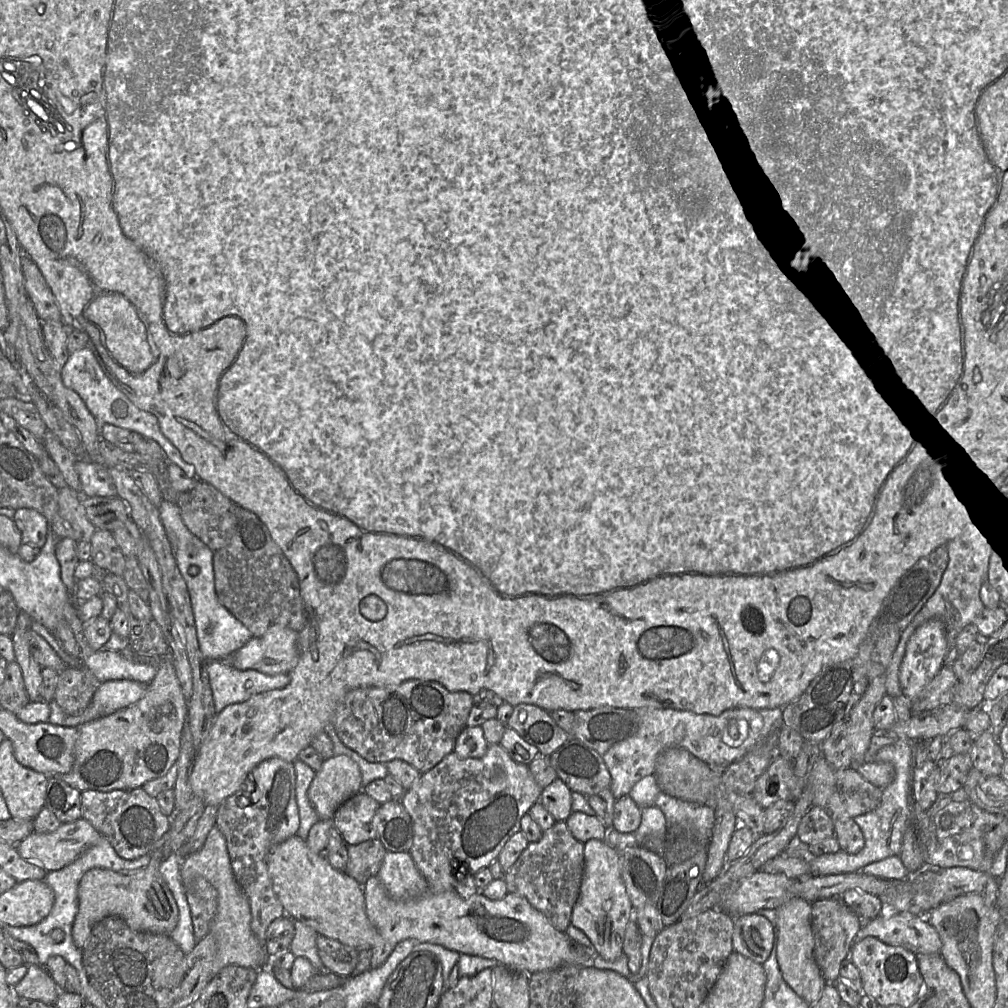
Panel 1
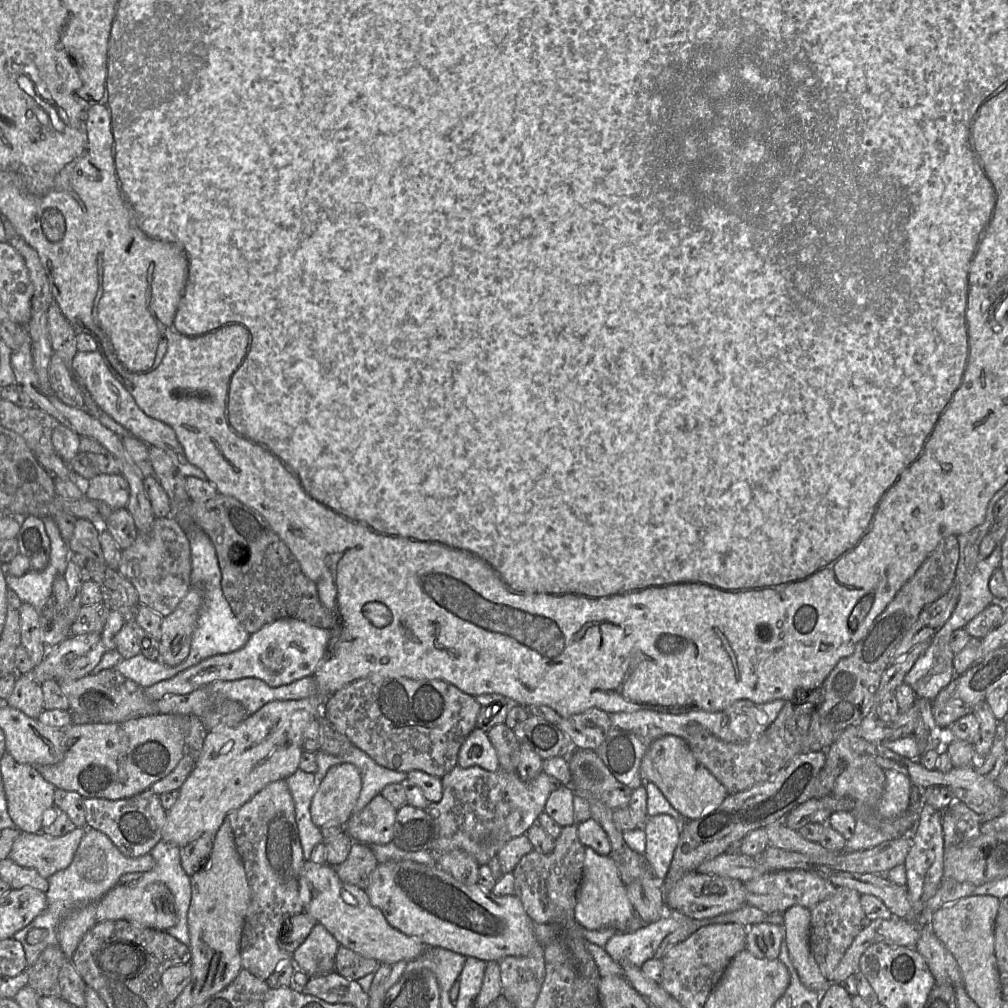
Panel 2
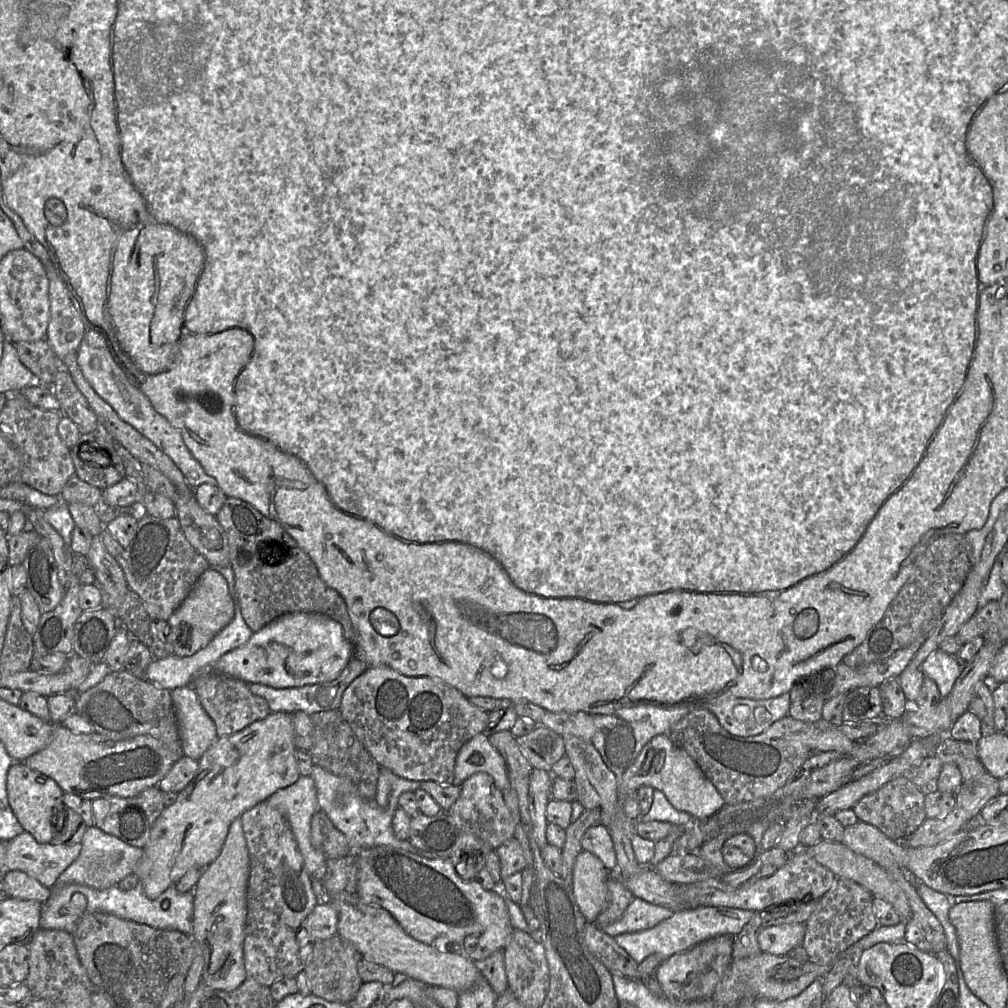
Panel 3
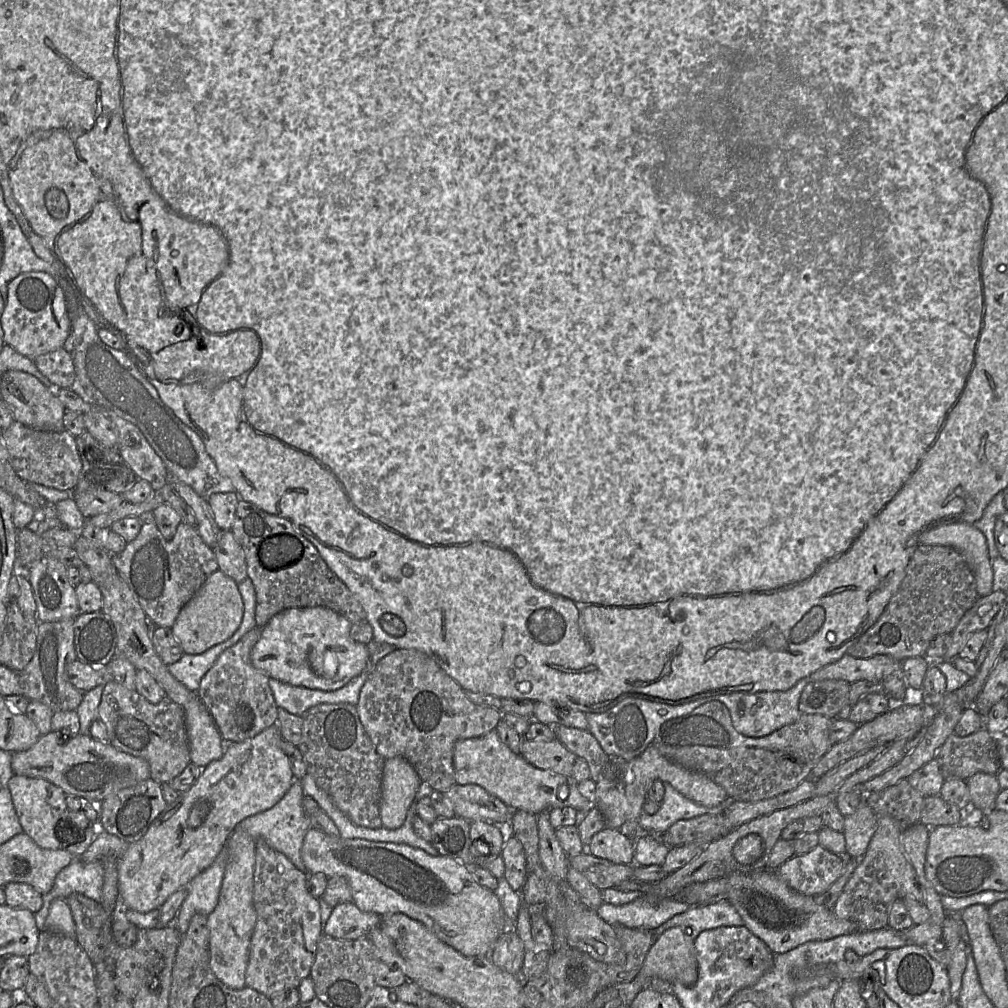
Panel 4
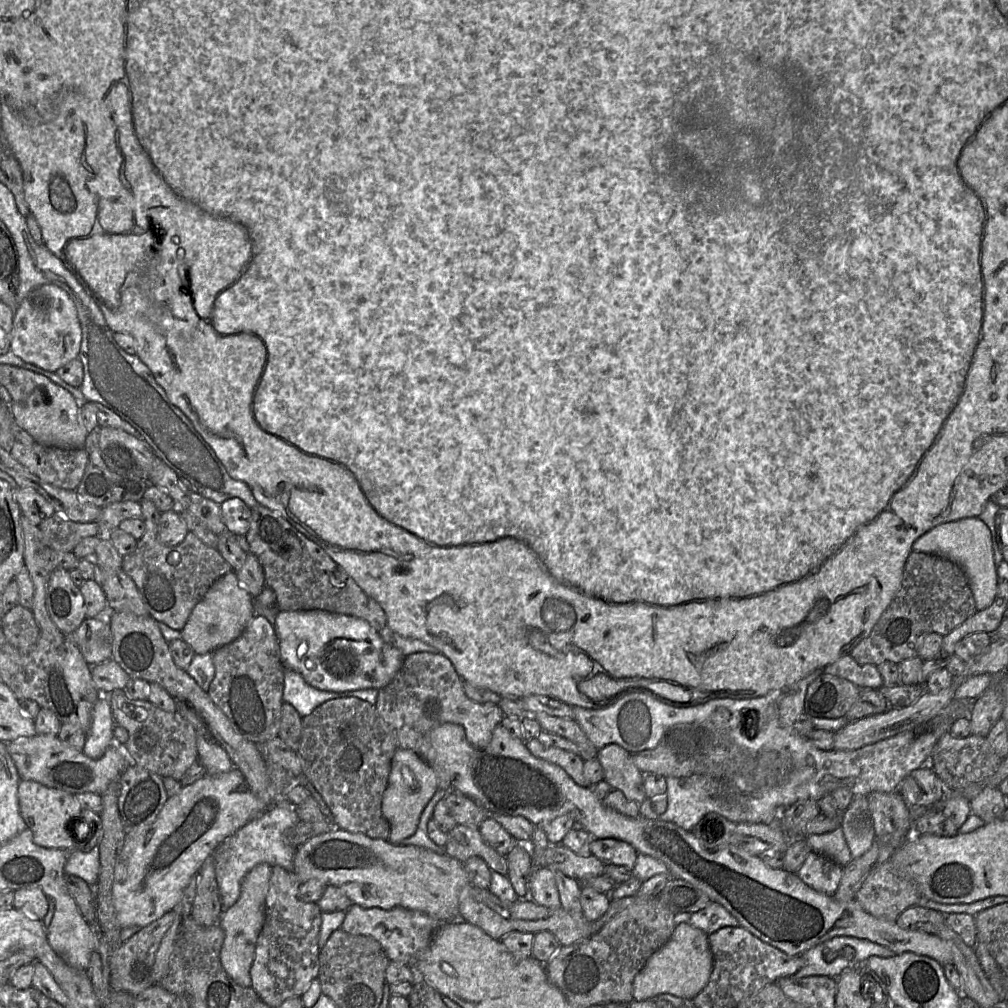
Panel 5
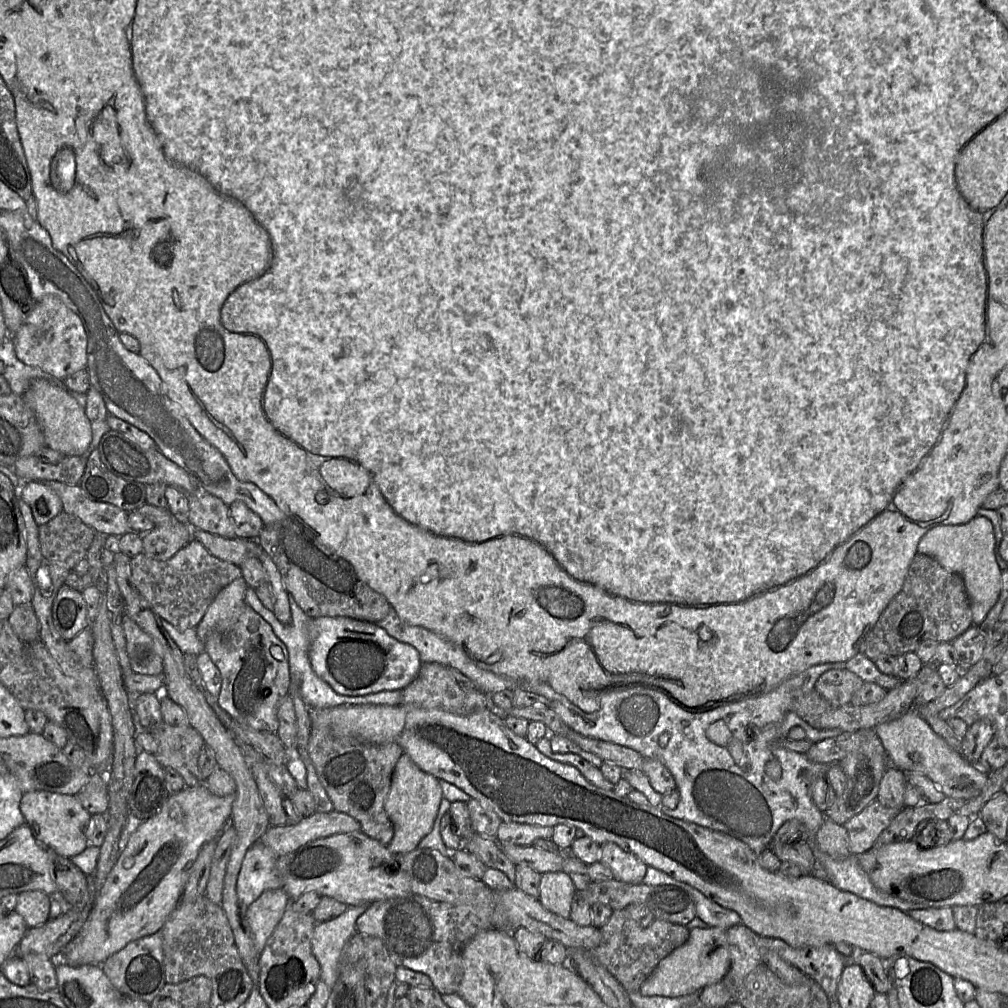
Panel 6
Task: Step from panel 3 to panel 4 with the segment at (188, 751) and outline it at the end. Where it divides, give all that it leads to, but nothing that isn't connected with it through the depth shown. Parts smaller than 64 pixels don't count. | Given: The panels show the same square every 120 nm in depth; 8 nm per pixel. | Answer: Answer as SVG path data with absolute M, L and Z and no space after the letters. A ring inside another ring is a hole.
M198 697L183 706L190 749L190 762L201 768L220 759L226 743L212 715Z

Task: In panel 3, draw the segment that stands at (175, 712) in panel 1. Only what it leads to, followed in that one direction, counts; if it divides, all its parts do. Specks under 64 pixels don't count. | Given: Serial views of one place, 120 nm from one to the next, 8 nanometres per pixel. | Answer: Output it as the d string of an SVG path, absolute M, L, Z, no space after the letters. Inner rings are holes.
M213 569L206 570L186 599L167 620L168 641L173 647L173 655L190 657L206 647L232 621L234 613L235 605L227 580ZM56 725L53 728L50 743L27 758L24 764L53 779L64 793L95 800L106 797L134 797L147 788L157 786L175 763L161 741L150 735L138 735L130 739L115 741L98 732L80 734L62 725Z

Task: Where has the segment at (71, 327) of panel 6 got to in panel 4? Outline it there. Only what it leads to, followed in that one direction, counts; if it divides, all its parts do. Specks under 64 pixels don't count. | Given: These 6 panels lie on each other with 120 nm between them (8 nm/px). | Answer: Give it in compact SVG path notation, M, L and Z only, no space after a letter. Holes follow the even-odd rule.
M34 271L22 273L11 280L1 325L4 343L29 359L64 348L71 333L71 320L64 291L56 279L46 272Z

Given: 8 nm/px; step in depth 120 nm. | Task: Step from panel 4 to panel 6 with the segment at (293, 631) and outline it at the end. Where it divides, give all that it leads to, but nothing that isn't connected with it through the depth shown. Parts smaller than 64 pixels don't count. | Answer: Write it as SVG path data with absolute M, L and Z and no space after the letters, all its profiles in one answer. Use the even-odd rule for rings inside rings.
M318 617L312 618L309 633L311 666L316 675L338 694L359 696L403 690L416 678L423 664L419 652L413 646L394 639L374 623L347 617Z

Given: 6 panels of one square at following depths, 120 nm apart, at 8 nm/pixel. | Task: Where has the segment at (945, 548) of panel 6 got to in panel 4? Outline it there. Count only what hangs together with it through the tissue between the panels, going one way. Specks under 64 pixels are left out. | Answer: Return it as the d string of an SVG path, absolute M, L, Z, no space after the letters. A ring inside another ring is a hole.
M940 522L919 536L919 545L944 545L955 548L974 574L979 597L993 592L993 569L983 533L966 522Z

